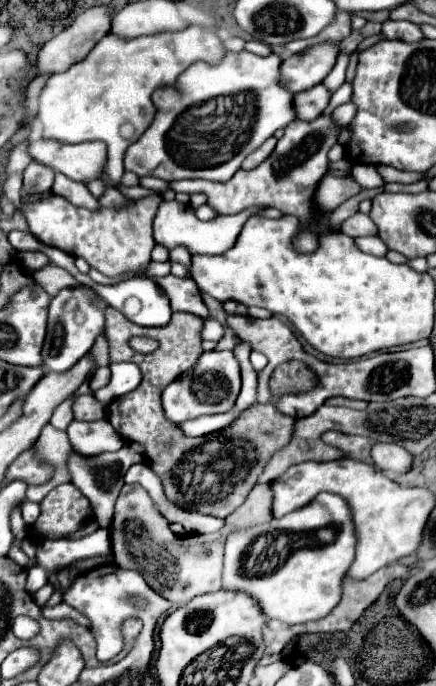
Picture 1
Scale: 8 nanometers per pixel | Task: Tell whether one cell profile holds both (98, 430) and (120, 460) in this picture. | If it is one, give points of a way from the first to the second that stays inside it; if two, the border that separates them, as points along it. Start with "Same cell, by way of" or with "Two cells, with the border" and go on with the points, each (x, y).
Two cells, with the border (72, 450), (76, 451), (77, 454), (83, 456), (94, 456), (105, 452), (119, 451), (125, 445), (125, 442)

